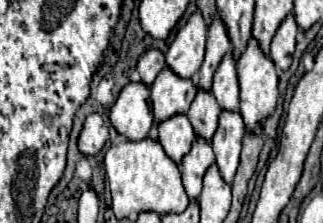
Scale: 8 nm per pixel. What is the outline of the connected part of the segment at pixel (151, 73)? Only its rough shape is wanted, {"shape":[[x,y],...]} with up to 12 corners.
{"shape":[[147,50],[137,64],[145,86],[151,86],[163,68],[165,56]]}

